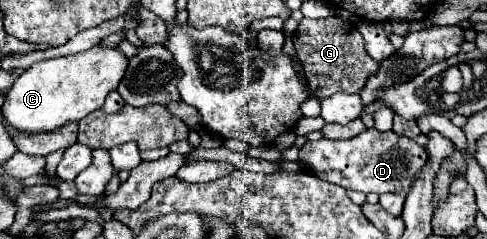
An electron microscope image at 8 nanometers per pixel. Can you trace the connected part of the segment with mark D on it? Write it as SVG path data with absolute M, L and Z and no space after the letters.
M372 127L372 129L364 129L354 139L308 141L300 149L298 161L306 163L308 169L316 177L336 183L344 189L376 193L376 195L396 193L396 195L406 197L414 179L428 163L428 153L426 153L426 147L418 145L414 139L410 139L406 135L398 135L394 131L382 133Z

